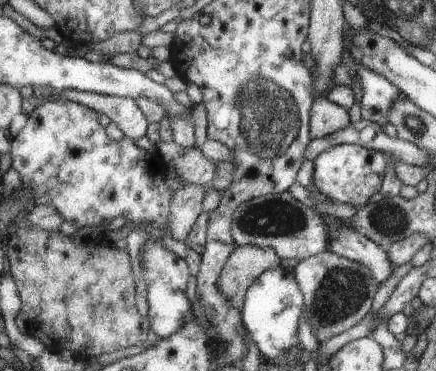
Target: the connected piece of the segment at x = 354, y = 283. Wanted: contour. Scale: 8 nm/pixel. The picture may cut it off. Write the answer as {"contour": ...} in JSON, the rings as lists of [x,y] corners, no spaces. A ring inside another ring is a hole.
{"contour":[[[329,249],[300,261],[293,268],[293,273],[303,294],[303,304],[306,306],[306,318],[312,328],[311,332],[318,342],[344,332],[360,322],[369,312],[379,287],[379,282],[364,263],[353,262]]]}

